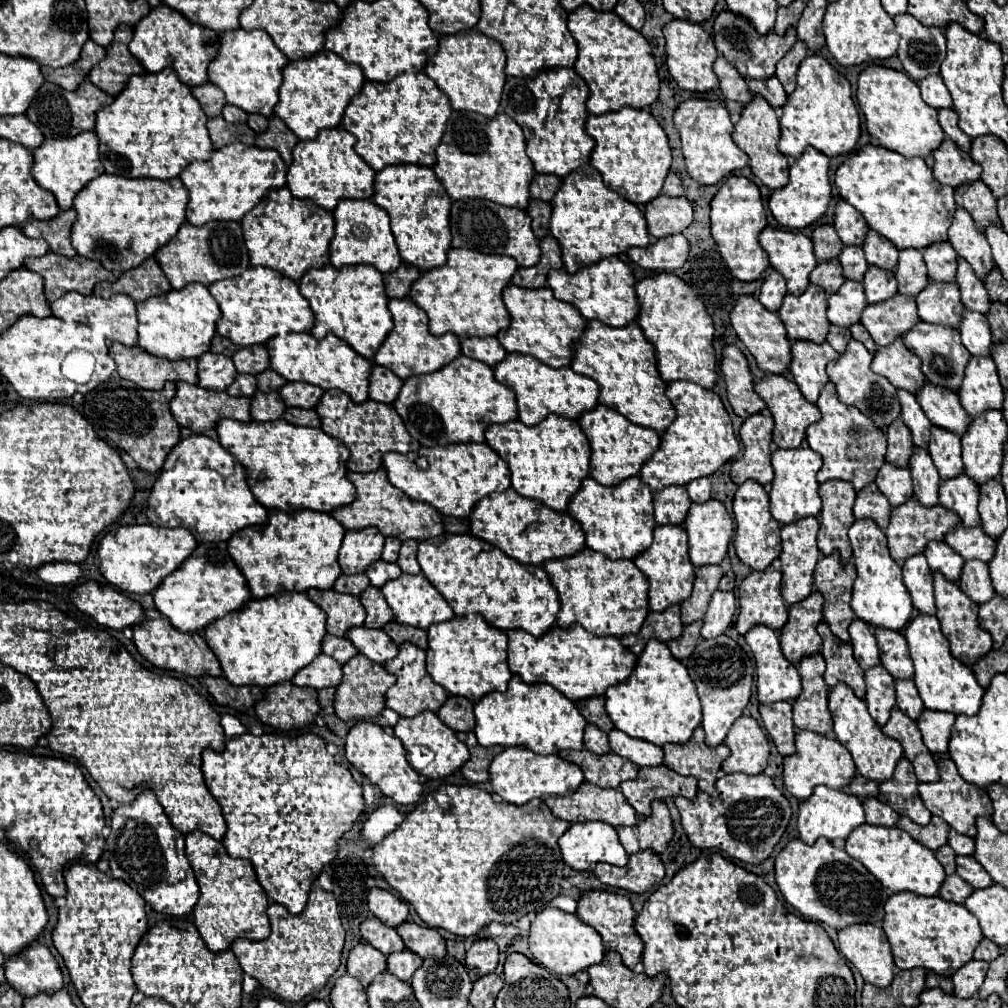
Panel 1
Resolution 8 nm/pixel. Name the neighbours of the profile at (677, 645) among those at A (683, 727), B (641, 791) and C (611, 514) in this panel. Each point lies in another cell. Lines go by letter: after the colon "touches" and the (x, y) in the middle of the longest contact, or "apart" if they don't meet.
A: touches (671, 652)
B: apart
C: apart

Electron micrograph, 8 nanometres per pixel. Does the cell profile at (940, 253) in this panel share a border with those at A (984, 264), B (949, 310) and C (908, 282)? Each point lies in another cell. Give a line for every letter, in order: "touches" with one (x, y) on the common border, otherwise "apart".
A: touches (952, 247)
B: touches (941, 280)
C: touches (925, 264)

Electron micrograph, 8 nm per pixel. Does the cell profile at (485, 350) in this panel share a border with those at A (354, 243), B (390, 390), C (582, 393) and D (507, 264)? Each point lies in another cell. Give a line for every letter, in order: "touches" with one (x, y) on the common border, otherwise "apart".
A: apart
B: apart
C: touches (500, 361)
D: touches (477, 336)

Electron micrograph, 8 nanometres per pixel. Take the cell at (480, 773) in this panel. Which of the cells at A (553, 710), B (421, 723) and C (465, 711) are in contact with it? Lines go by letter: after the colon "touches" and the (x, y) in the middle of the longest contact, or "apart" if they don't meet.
A: touches (482, 744)
B: touches (466, 748)
C: touches (464, 731)

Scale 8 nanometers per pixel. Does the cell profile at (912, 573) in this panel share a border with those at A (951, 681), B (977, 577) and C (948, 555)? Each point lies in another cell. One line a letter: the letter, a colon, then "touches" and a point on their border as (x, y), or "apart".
A: touches (924, 612)
B: apart
C: touches (927, 562)

